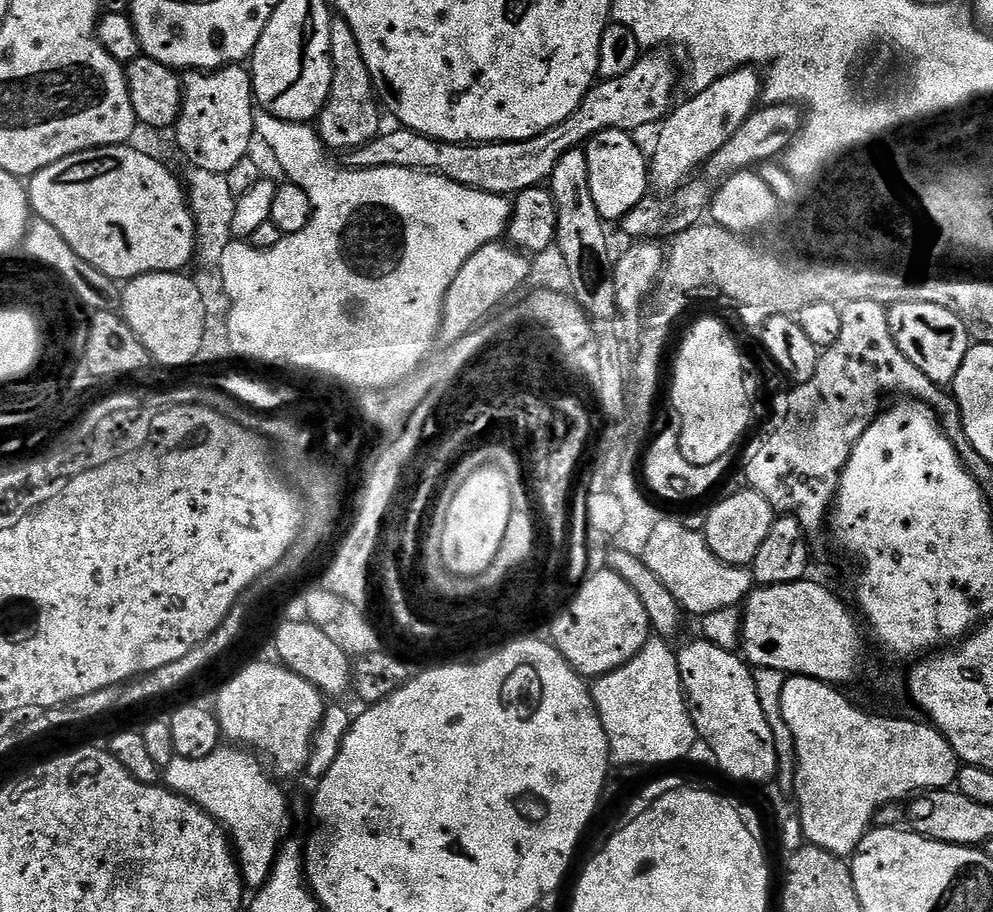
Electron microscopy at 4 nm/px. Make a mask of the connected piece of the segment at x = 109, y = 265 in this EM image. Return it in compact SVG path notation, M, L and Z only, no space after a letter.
M128 144L109 148L91 148L62 162L54 162L27 181L28 202L39 219L50 222L66 242L90 266L102 270L111 280L127 282L151 272L180 272L196 255L196 222L189 207L189 197L181 181L160 160Z

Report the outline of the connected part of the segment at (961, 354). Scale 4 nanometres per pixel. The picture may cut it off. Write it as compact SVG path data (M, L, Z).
M898 302L888 308L890 334L894 334L894 342L898 342L898 350L941 386L951 385L958 374L958 366L962 366L962 358L966 358L970 347L970 339L966 326L959 317L946 306L932 305L930 302Z

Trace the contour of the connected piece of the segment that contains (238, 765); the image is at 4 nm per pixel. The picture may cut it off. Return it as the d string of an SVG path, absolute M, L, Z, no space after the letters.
M221 746L214 754L206 754L206 758L177 756L162 770L163 783L171 792L197 804L228 833L240 874L252 890L260 889L270 878L276 856L285 843L284 827L288 824L288 800L276 792L275 782L264 773L263 767L251 751L240 746Z

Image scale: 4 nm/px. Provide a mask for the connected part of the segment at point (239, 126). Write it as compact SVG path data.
M229 66L215 70L188 70L183 73L184 101L176 119L176 144L184 151L192 168L226 174L253 151L256 136L256 112L252 78L244 66Z

